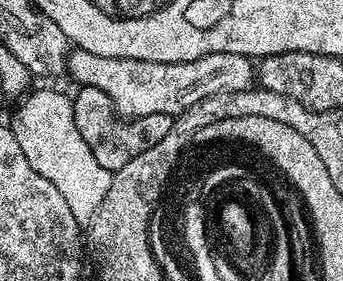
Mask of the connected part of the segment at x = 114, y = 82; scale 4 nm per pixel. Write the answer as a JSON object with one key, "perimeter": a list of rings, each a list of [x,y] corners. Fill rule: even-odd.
{"perimeter":[[[73,48],[69,51],[67,74],[77,81],[78,87],[90,86],[99,88],[99,92],[107,92],[122,119],[140,120],[153,118],[156,114],[176,116],[207,96],[250,89],[255,82],[255,62],[231,52],[215,52],[211,56],[199,56],[199,60],[167,62],[95,56],[95,52]]]}

